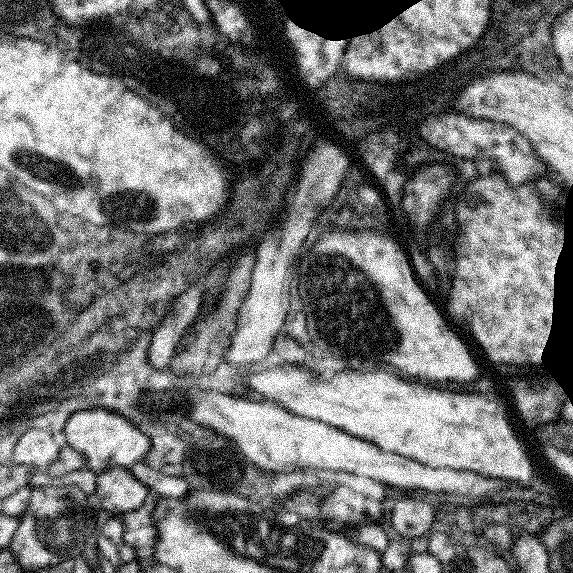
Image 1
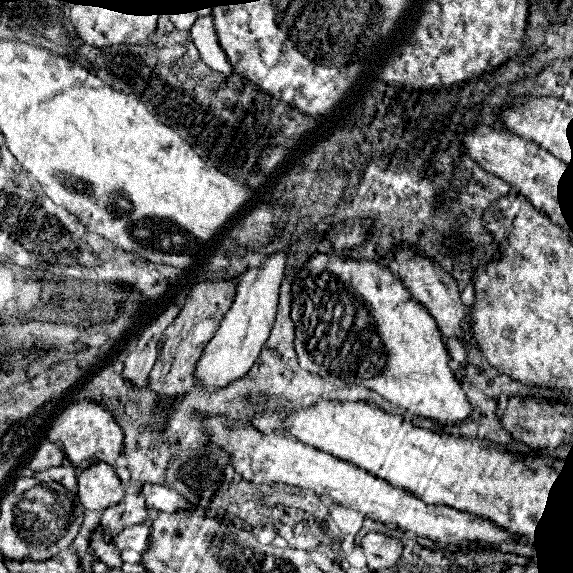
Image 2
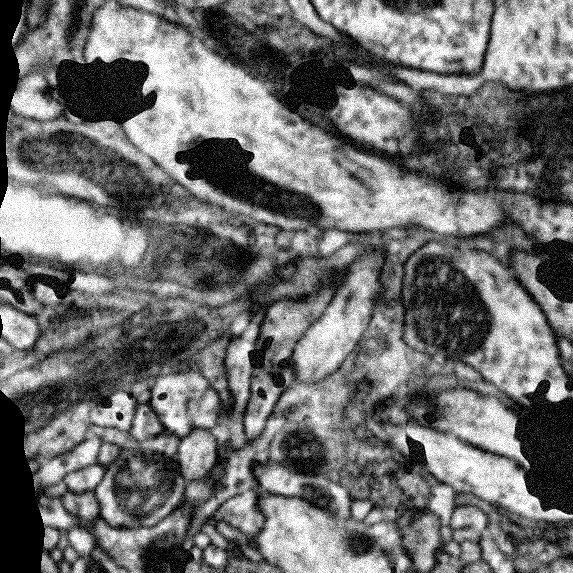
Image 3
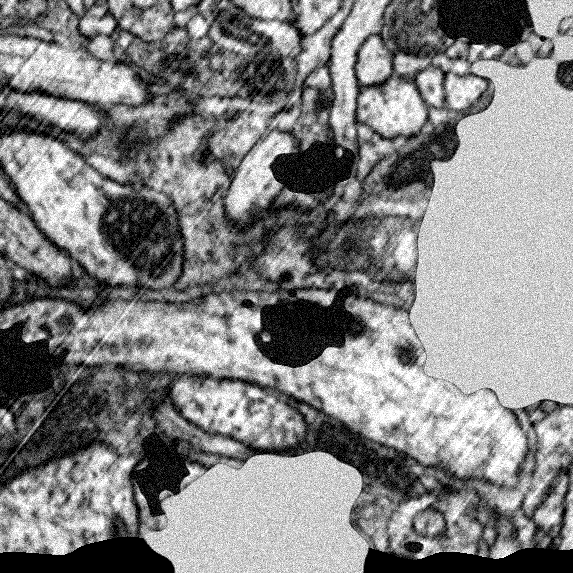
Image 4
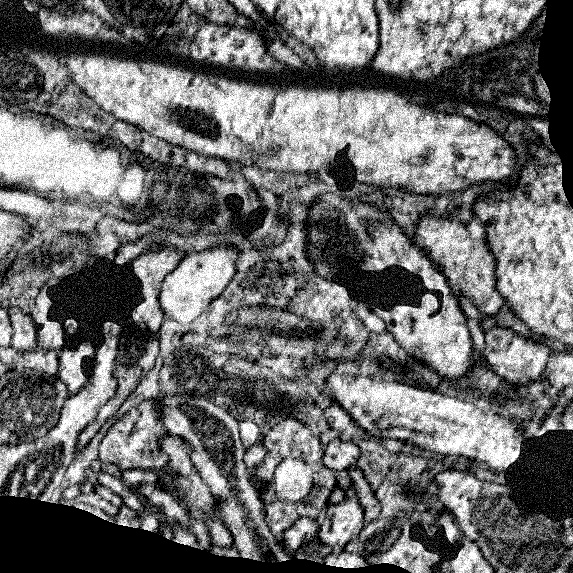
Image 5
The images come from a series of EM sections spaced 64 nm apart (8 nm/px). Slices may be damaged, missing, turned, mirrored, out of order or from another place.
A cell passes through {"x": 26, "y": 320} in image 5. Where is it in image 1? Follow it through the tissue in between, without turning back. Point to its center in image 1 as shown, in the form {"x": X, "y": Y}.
{"x": 69, "y": 460}

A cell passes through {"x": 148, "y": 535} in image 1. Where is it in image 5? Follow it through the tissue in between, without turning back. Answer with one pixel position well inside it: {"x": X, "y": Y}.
{"x": 134, "y": 443}

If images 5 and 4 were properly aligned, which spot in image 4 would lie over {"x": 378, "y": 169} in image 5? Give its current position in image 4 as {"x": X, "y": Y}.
{"x": 110, "y": 309}

